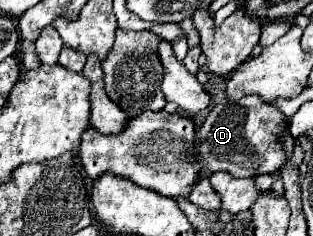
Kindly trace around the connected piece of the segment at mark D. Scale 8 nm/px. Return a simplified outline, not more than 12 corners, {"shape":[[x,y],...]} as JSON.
{"shape":[[258,96],[222,100],[198,160],[236,178],[280,172],[290,120]]}

